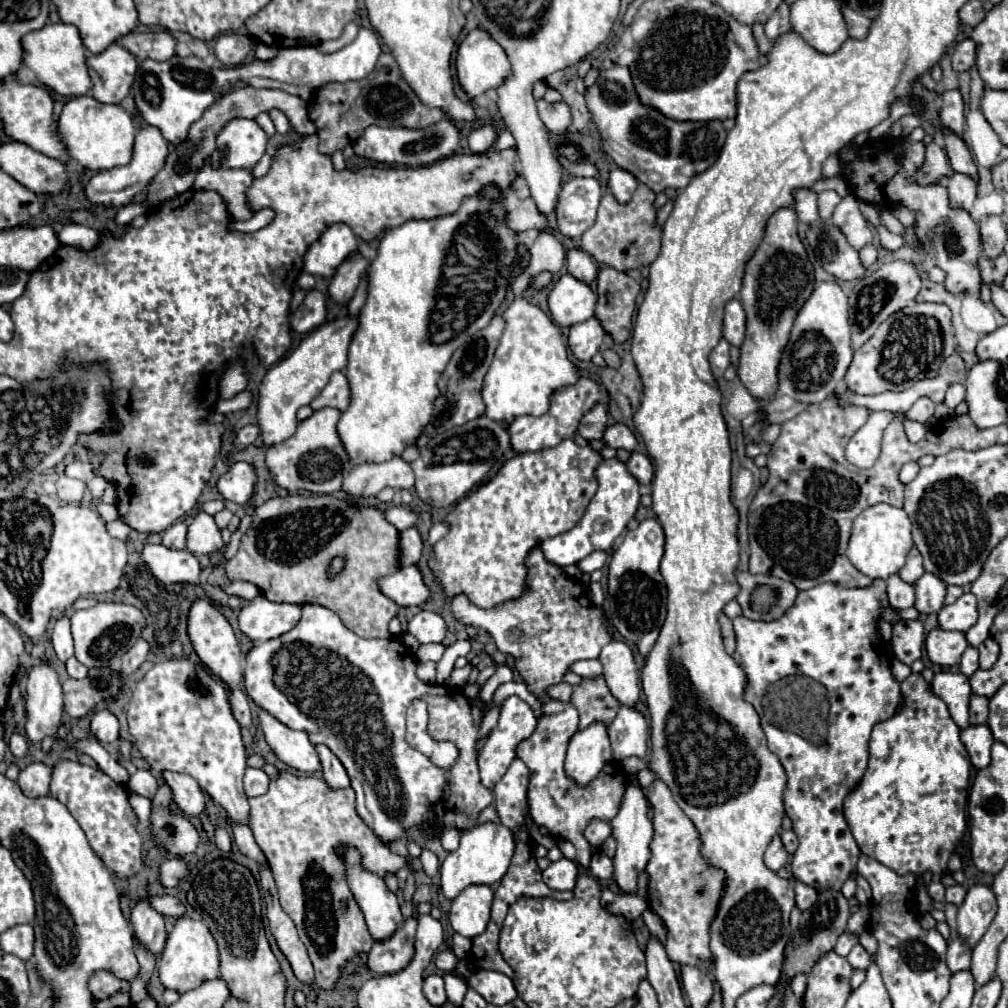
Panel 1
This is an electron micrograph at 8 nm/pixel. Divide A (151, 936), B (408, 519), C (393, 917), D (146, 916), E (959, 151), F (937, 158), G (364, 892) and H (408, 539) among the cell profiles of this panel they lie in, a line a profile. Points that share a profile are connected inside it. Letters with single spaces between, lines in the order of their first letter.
A D
B
C G
E
F
H

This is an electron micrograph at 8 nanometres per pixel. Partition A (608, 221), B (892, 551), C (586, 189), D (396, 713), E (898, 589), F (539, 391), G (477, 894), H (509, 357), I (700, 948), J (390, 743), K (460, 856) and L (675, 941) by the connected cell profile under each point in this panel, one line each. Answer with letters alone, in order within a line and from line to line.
A
B
C
D J
E
F H
G
I L
K

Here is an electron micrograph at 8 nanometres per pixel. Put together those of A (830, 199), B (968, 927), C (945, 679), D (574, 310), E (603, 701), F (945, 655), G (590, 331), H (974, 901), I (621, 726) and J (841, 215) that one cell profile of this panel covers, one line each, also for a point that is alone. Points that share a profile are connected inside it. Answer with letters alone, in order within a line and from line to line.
A
B H
C
D
E
F
G
I
J

